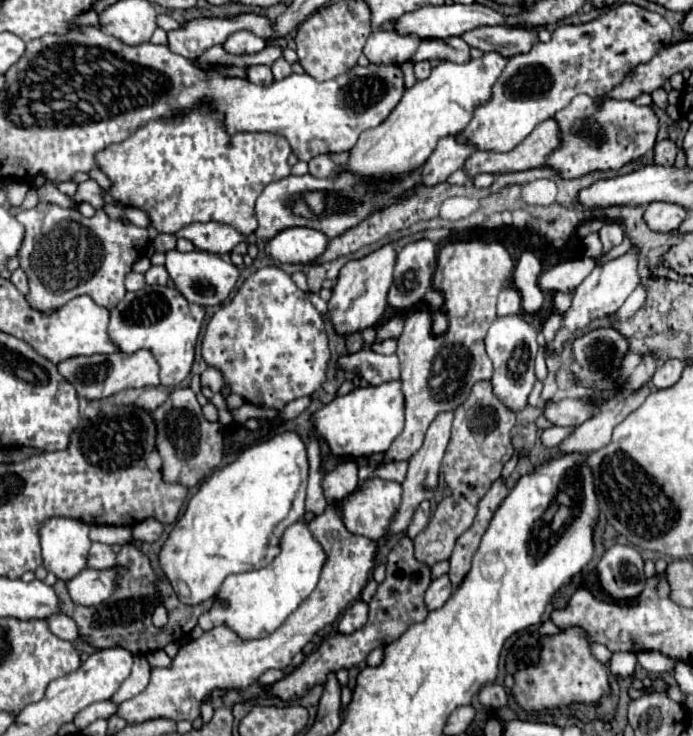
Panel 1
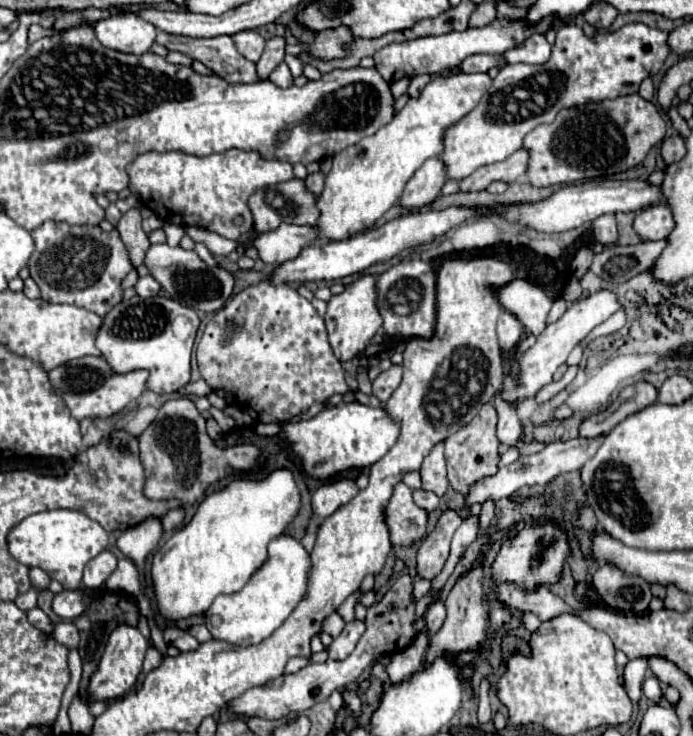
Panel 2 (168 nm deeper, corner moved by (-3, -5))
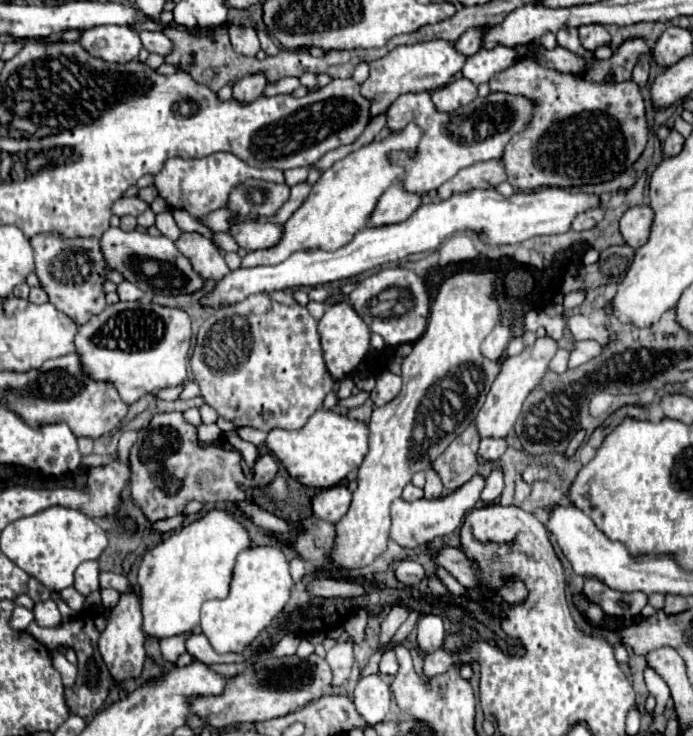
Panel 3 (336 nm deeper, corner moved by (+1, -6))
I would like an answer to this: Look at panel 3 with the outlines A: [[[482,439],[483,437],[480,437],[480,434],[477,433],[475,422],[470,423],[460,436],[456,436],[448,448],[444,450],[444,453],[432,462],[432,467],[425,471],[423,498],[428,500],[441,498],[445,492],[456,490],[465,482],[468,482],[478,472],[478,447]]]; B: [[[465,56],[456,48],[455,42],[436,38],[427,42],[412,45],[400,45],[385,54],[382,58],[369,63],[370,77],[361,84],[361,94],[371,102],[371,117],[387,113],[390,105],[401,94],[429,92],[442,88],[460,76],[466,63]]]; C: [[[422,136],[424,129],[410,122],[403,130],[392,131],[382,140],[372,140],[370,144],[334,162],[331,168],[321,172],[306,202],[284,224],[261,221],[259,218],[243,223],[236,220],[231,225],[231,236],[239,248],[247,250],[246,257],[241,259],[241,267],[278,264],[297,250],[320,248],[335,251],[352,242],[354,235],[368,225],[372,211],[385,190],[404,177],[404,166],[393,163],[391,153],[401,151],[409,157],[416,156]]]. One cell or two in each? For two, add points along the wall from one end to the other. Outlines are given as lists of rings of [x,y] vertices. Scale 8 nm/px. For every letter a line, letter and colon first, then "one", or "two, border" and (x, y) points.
A: two, border (432, 466), (440, 479), (446, 491)
B: one
C: two, border (283, 224), (283, 233), (276, 245), (267, 249), (255, 249), (247, 252)

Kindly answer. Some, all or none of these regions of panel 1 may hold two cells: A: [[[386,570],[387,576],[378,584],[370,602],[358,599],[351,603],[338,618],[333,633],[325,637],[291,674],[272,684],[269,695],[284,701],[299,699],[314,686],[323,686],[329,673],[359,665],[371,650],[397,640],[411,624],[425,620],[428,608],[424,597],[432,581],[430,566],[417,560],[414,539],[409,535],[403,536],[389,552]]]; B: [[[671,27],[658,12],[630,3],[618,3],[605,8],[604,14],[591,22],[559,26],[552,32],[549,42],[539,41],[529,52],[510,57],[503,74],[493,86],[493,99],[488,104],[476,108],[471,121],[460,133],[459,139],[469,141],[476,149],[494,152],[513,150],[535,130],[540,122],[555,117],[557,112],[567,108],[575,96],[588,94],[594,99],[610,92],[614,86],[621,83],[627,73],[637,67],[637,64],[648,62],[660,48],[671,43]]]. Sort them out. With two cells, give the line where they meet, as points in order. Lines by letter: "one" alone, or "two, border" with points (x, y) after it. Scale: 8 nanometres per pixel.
A: two, border (368, 603), (367, 619), (360, 627), (348, 633), (338, 631), (336, 628)
B: one

